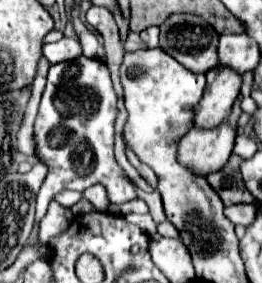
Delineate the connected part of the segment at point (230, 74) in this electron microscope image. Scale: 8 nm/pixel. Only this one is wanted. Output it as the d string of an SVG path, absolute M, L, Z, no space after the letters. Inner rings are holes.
M220 65L210 69L206 73L206 79L208 83L204 89L204 97L196 105L194 125L208 129L220 125L230 115L232 103L240 95L242 75L236 73L234 69Z

